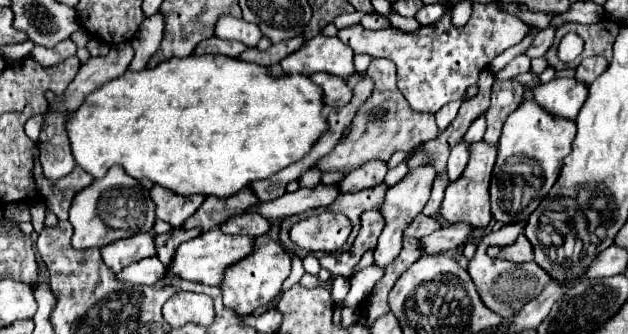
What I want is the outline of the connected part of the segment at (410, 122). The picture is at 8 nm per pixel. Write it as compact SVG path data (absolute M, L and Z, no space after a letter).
M387 58L373 60L367 72L375 80L375 88L371 98L359 108L351 122L351 132L345 140L341 140L325 158L317 162L317 168L321 172L333 172L343 170L351 172L359 166L363 166L367 160L389 160L389 156L395 150L409 152L419 142L427 142L439 134L435 116L427 112L415 112L403 98L403 94L397 88L397 76L395 76L395 64Z

